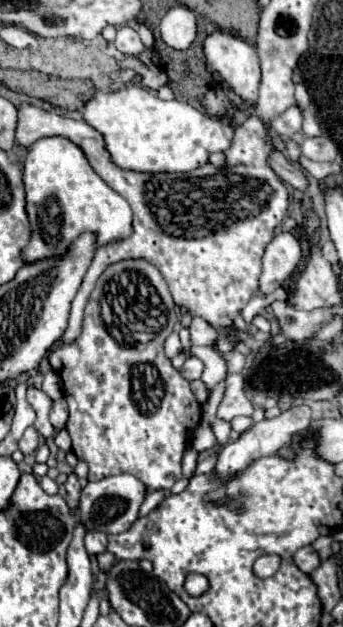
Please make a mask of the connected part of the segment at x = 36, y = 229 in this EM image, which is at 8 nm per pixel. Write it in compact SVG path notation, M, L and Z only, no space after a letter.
M61 136L37 140L31 150L27 150L23 166L27 216L31 222L31 238L21 252L25 264L65 256L73 240L83 232L95 234L97 248L131 236L129 202L95 174L85 154L71 140Z

